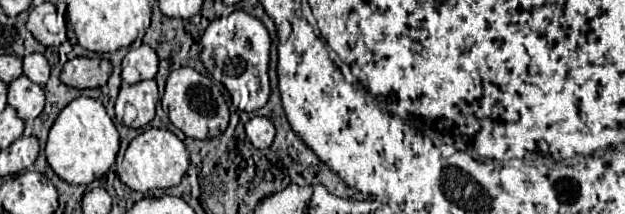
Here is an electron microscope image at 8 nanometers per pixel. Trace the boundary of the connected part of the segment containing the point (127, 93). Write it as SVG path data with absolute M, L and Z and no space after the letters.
M142 80L138 84L122 84L120 94L116 98L116 120L122 122L122 112L126 104L132 104L138 110L132 128L142 128L154 118L154 110L158 104L158 88L156 80Z

